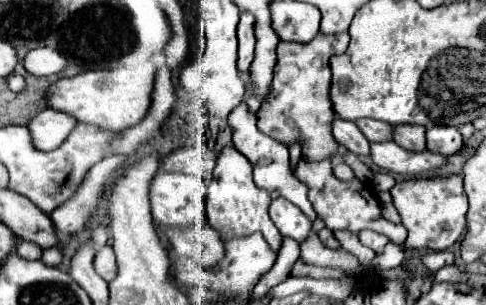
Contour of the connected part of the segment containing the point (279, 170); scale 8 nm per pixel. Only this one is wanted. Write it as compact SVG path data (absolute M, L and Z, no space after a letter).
M247 97L243 99L243 105L237 105L231 113L229 113L229 125L233 127L233 147L243 153L251 163L253 163L253 177L255 177L255 185L273 191L279 189L281 196L289 199L292 203L300 207L300 209L311 219L312 222L317 217L312 204L308 200L308 188L306 185L297 181L289 169L289 149L275 141L273 137L265 135L259 131L257 127L257 113L249 111L247 107Z

